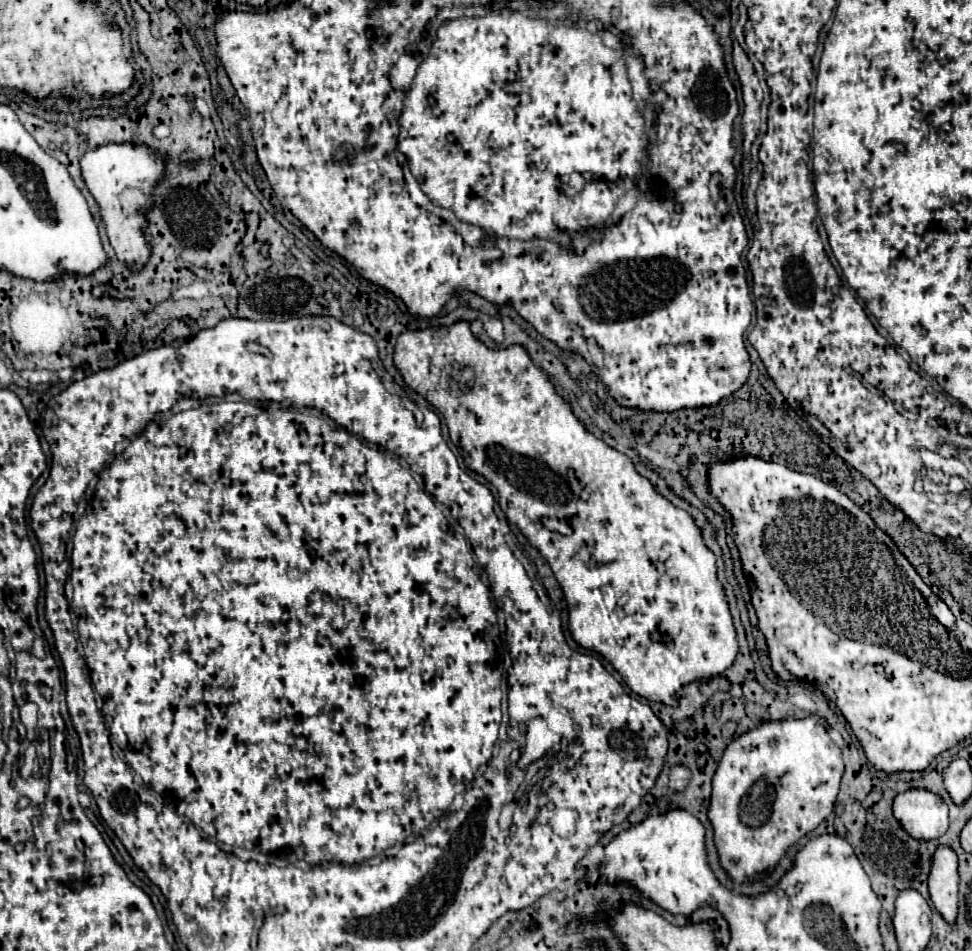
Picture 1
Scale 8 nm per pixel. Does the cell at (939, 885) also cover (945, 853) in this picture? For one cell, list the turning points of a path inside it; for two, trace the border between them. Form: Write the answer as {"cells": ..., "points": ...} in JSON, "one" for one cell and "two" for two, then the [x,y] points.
{"cells":"one","points":[[946,869]]}

